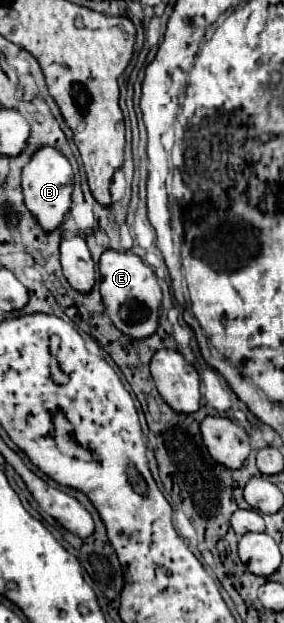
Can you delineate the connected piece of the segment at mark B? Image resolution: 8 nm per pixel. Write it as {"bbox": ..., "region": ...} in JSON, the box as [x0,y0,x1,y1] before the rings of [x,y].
{"bbox":[21,146,73,230],"region":[[[41,146],[39,150],[33,152],[31,160],[23,168],[23,180],[21,188],[25,194],[25,206],[33,212],[37,222],[41,224],[43,230],[55,230],[61,222],[63,216],[69,210],[71,204],[71,192],[73,192],[73,170],[69,160],[53,146]]]}

